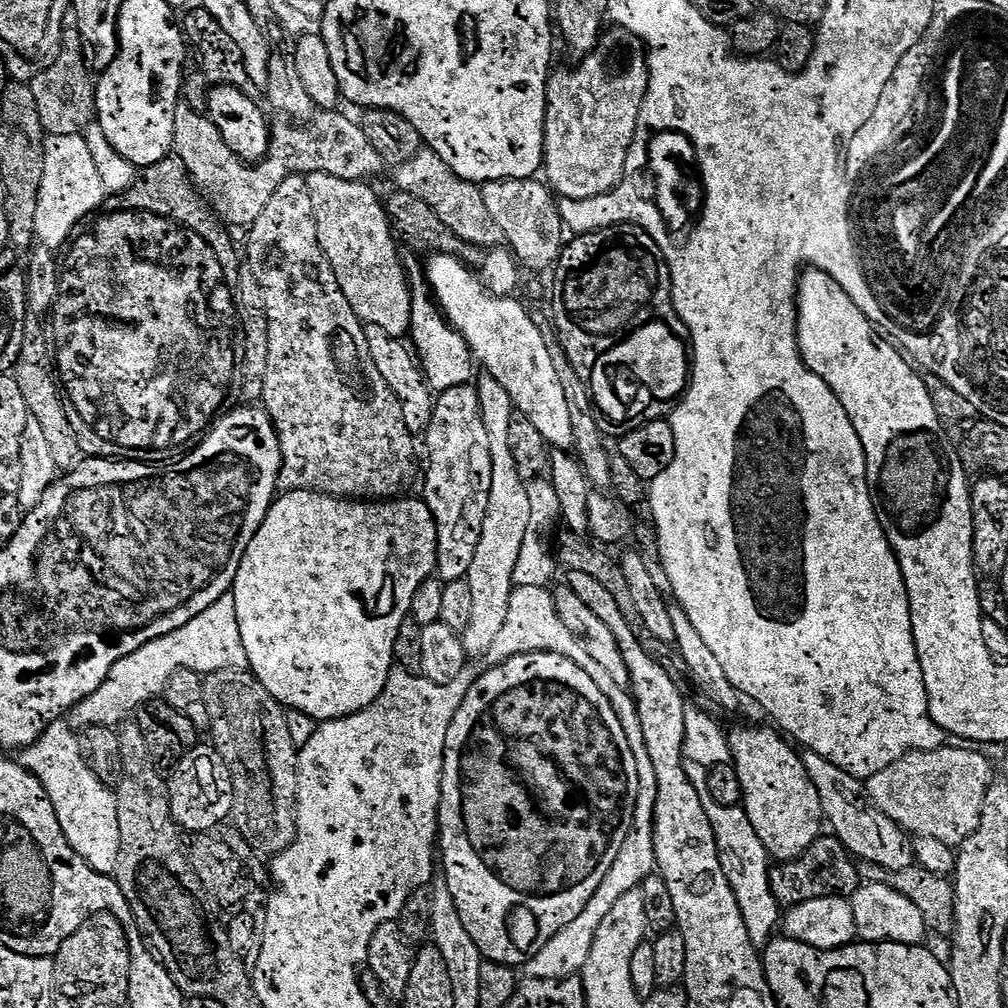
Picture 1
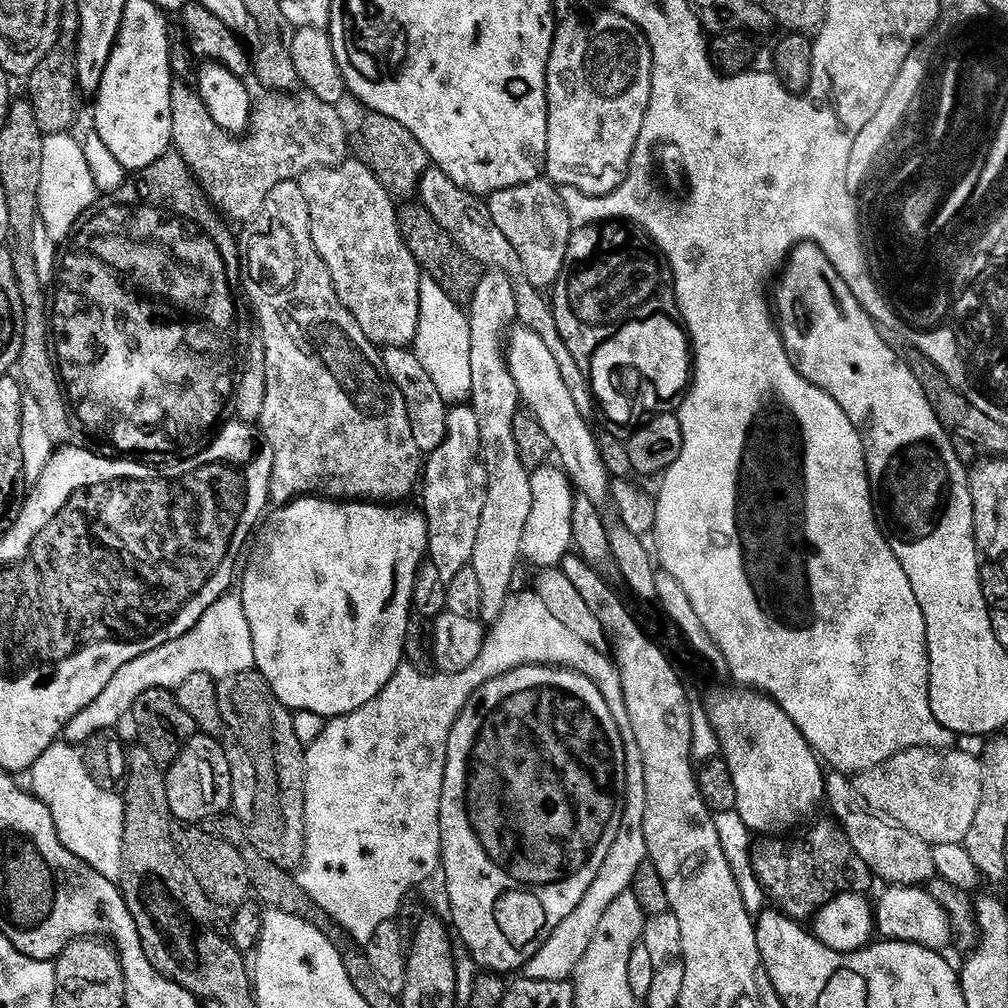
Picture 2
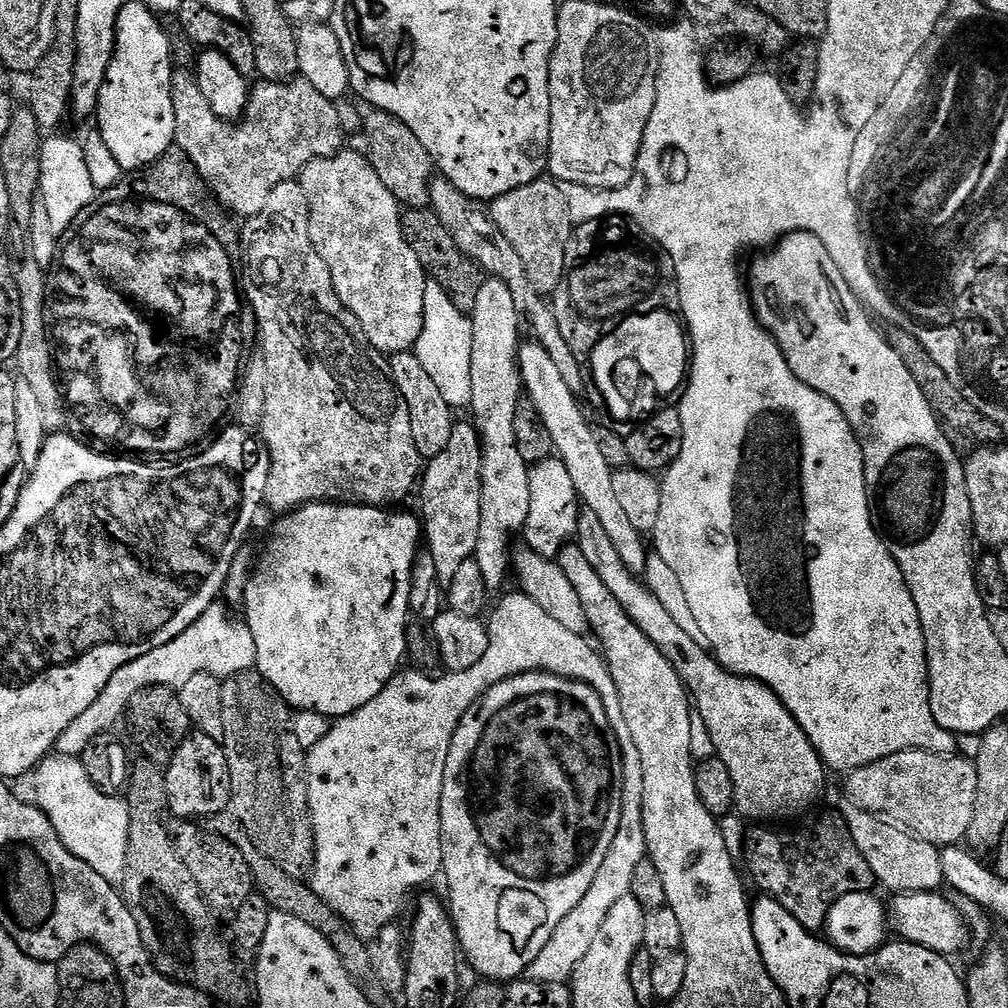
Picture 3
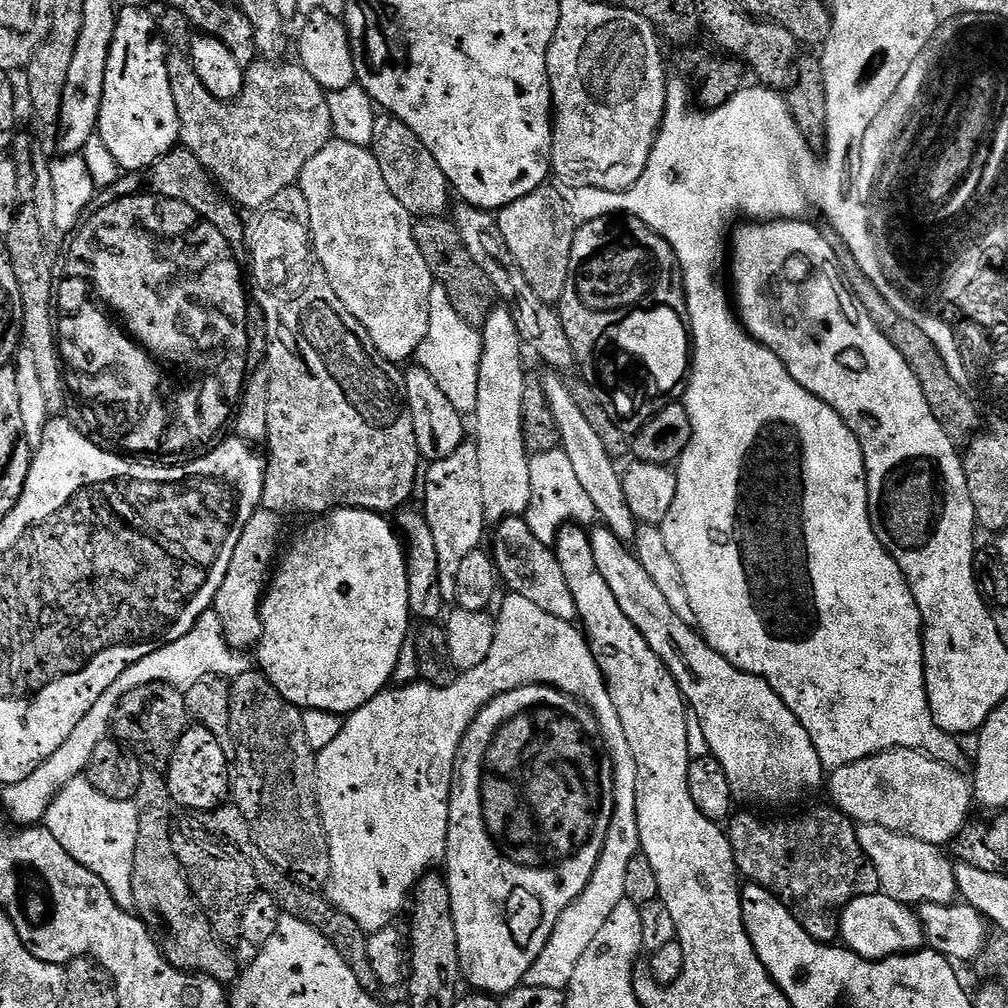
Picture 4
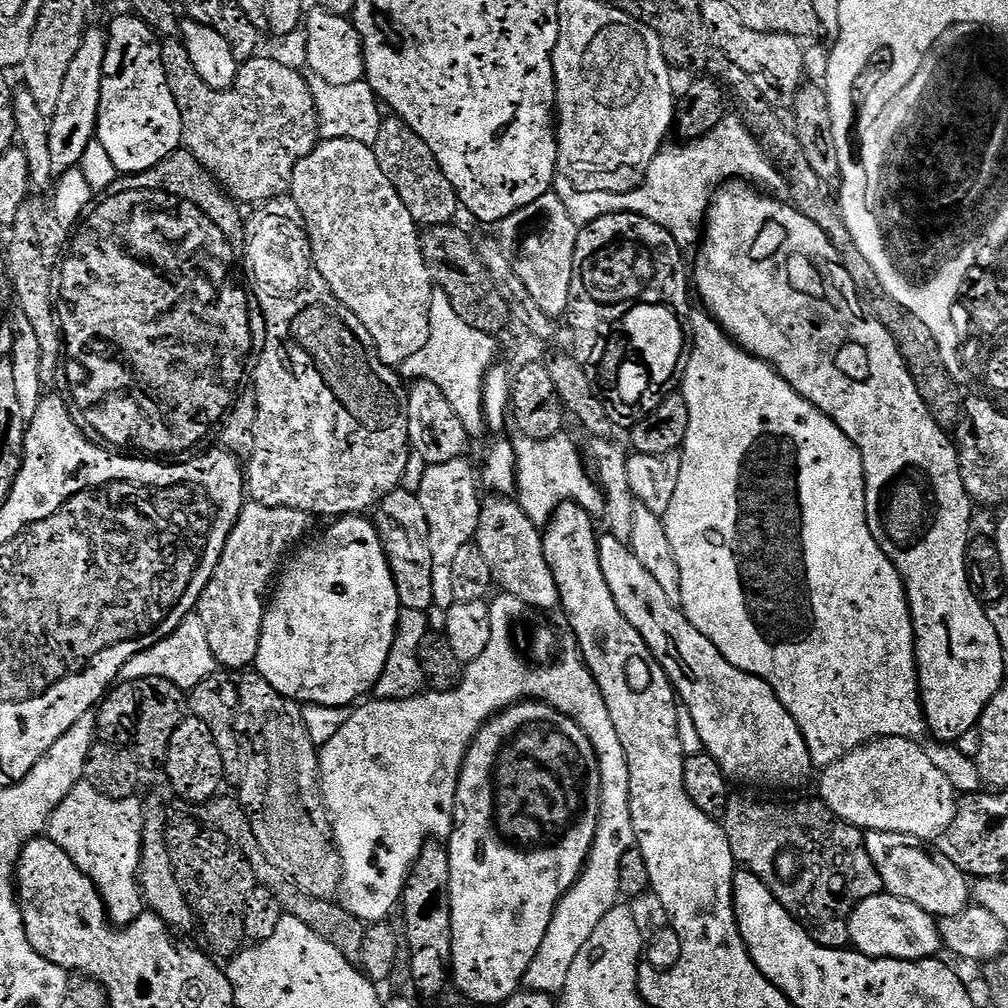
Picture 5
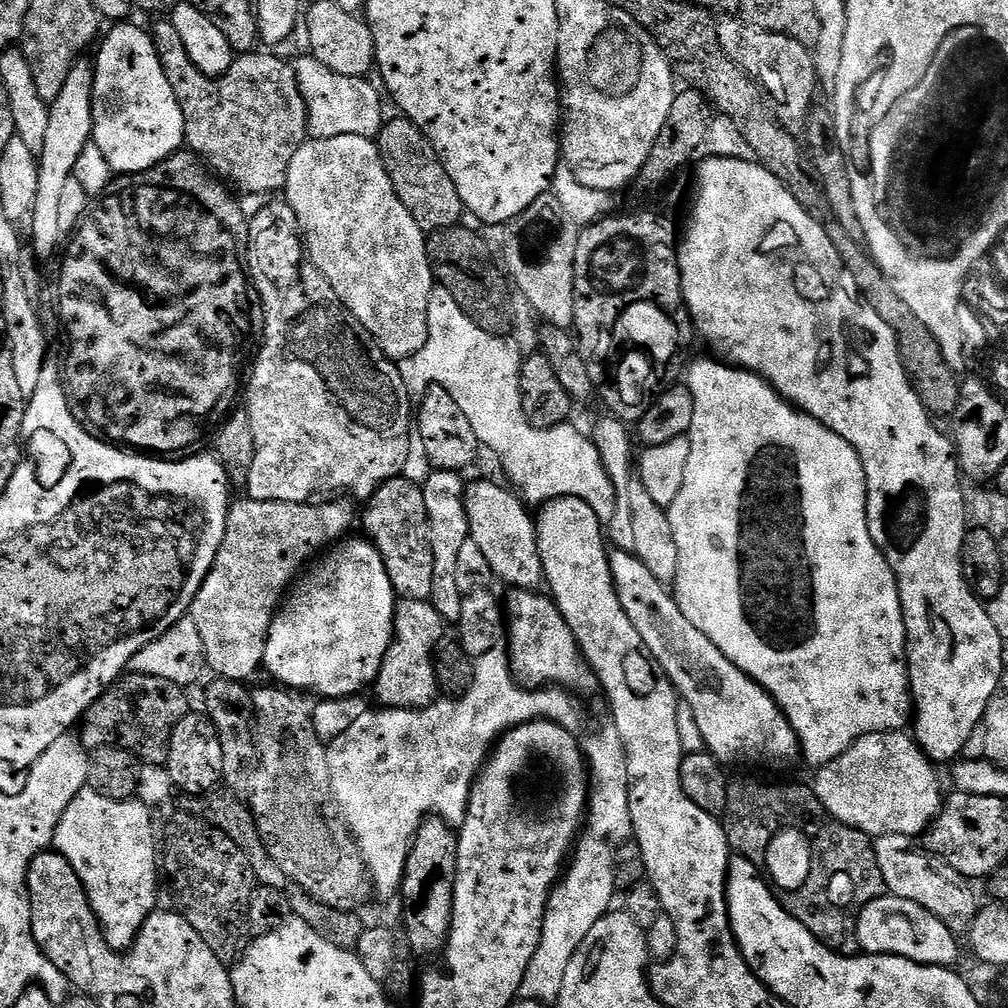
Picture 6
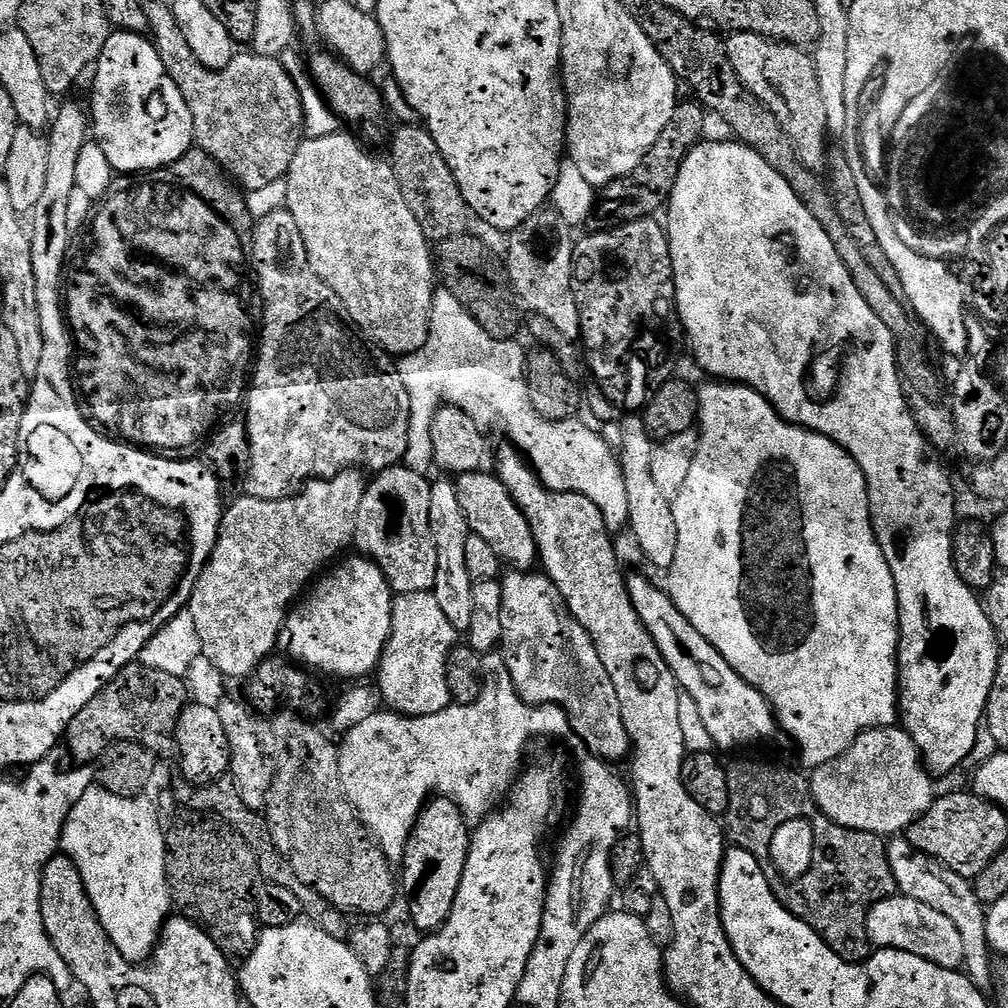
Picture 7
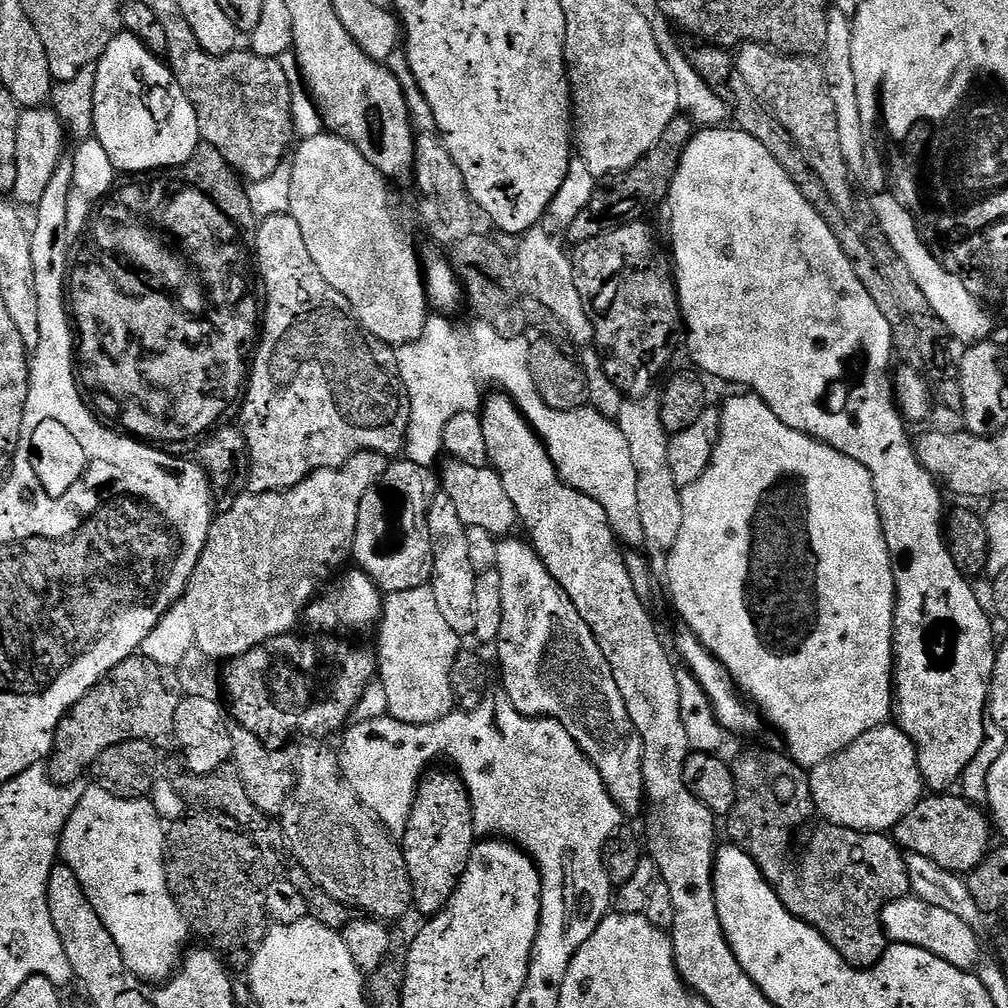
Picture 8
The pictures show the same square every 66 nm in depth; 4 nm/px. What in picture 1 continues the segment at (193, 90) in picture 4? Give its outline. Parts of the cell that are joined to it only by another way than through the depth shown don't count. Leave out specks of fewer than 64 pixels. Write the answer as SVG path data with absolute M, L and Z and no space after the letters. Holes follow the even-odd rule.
M180 103L176 107L174 114L174 142L172 143L174 154L182 158L186 170L192 176L192 183L196 185L201 196L206 198L206 203L217 217L225 225L233 229L247 229L266 210L266 202L274 198L274 190L286 182L286 178L291 176L304 176L309 172L321 172L330 174L334 178L346 178L347 180L371 181L371 176L376 176L380 171L386 168L384 160L374 150L372 143L366 138L363 127L356 124L348 116L343 116L340 110L335 111L317 111L311 120L304 123L280 122L280 124L271 129L271 140L269 142L268 152L259 163L245 163L233 154L223 141L222 134L207 115L195 113L185 103Z

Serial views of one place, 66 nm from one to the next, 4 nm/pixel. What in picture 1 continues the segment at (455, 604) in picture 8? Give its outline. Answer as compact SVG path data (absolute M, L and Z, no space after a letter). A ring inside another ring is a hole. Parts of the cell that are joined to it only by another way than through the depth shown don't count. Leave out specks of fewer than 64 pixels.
M471 383L462 386L454 386L450 390L439 393L435 397L435 408L433 410L432 422L426 431L426 439L428 438L428 473L423 473L422 484L424 480L424 493L422 499L428 505L430 514L434 514L434 522L436 523L436 533L438 534L438 542L436 543L436 572L439 579L449 582L451 580L462 580L467 577L470 565L474 563L474 550L478 550L478 538L482 538L482 522L486 522L486 506L490 502L490 474L492 467L490 466L490 434L486 434L486 422L482 418L482 410L475 387Z

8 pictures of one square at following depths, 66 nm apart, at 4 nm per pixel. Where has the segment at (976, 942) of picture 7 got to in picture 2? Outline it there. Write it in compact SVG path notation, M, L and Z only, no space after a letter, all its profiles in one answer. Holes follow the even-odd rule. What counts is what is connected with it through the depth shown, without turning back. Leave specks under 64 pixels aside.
M835 770L827 773L824 781L826 804L832 807L835 823L850 838L850 846L866 862L877 881L885 880L888 886L915 888L927 885L936 876L932 845L922 838L910 834L904 828L893 824L891 820L871 811L856 792L855 783L845 773Z

